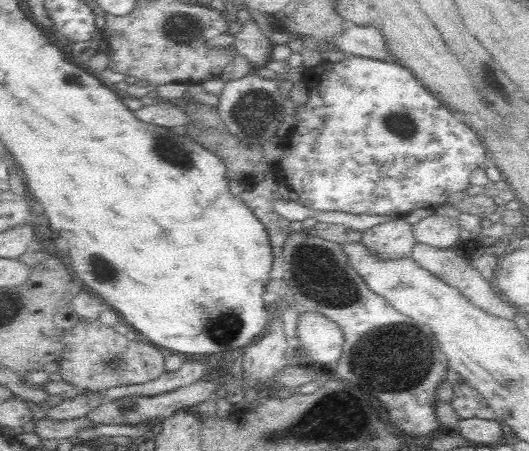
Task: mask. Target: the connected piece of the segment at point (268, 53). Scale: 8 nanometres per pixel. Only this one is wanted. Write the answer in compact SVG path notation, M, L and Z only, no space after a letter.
M253 23L242 24L238 30L234 29L233 33L232 50L248 61L251 73L266 67L266 63L272 59L275 44L263 36L258 26Z

